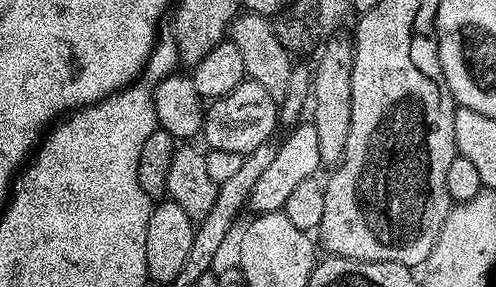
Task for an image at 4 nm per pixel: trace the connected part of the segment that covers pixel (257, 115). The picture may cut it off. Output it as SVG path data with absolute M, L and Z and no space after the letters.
M245 81L225 97L214 100L206 108L203 117L202 138L207 138L210 150L225 149L228 153L241 153L243 156L253 153L262 143L272 138L275 127L280 126L279 103L271 96L265 85L254 81Z

